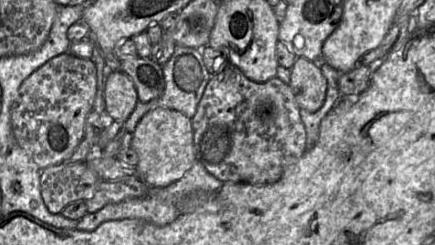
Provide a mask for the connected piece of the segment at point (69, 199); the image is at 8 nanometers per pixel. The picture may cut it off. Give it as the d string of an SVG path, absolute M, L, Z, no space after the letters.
M85 161L60 163L41 170L40 192L47 209L61 214L72 202L89 199L100 181Z

